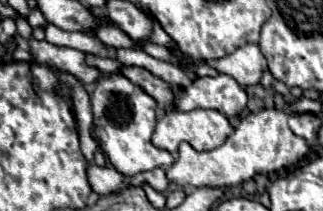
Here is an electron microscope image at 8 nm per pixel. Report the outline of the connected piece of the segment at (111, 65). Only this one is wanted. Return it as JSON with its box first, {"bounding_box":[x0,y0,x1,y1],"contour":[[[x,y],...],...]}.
{"bounding_box":[88,55,122,73],"contour":[[[88,55],[88,65],[98,67],[104,73],[114,73],[114,71],[122,69],[122,63],[120,61],[116,61],[116,59],[100,59],[96,55]]]}

